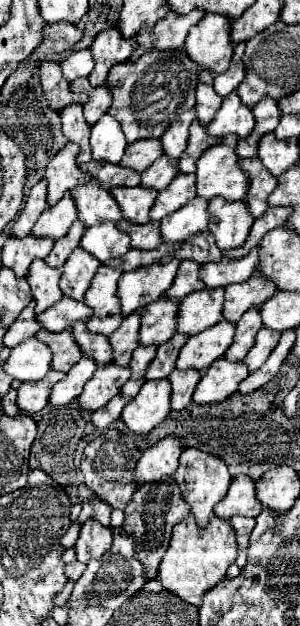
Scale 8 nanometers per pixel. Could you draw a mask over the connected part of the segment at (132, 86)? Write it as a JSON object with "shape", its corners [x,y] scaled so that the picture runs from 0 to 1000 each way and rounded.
{"shape":[[[490,80],[463,96],[397,99],[357,121],[377,150],[363,182],[397,192],[423,227],[470,220],[537,220],[603,179],[650,169],[650,131],[670,109],[623,93],[617,80]]]}

